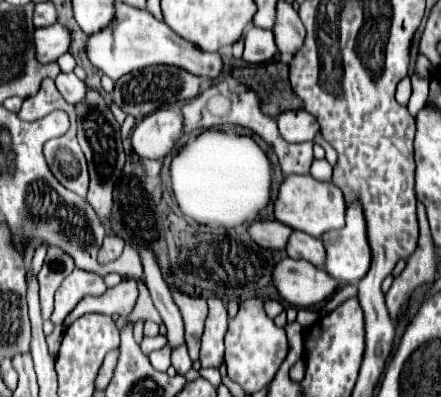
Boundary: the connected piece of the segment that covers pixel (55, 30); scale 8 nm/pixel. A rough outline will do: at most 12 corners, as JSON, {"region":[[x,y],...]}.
{"region":[[55,23],[37,29],[37,61],[51,63],[69,51],[71,35]]}

